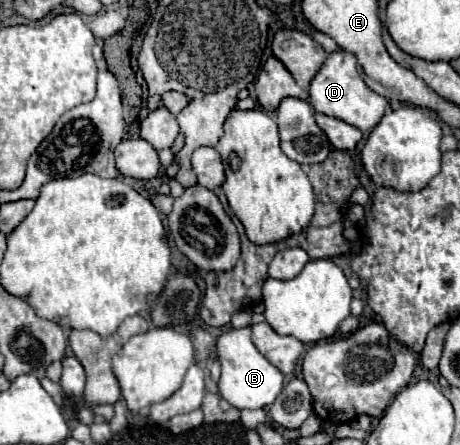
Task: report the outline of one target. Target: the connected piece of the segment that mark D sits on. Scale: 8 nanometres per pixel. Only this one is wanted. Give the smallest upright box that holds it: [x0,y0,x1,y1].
[310,50,388,134]

